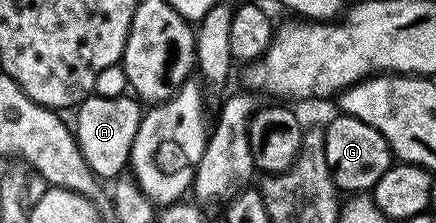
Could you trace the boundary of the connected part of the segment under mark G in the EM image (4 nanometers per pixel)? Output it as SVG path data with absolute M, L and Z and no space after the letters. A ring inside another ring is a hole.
M337 114L337 117L330 122L329 125L324 125L323 131L325 133L325 153L327 154L327 170L331 174L331 178L335 182L338 190L345 194L365 194L368 193L374 186L375 182L379 182L379 178L383 178L383 174L394 163L395 157L389 150L389 143L383 138L383 134L379 134L379 130L375 130L371 126L367 126L367 122L363 122L354 116L346 116L344 114Z

